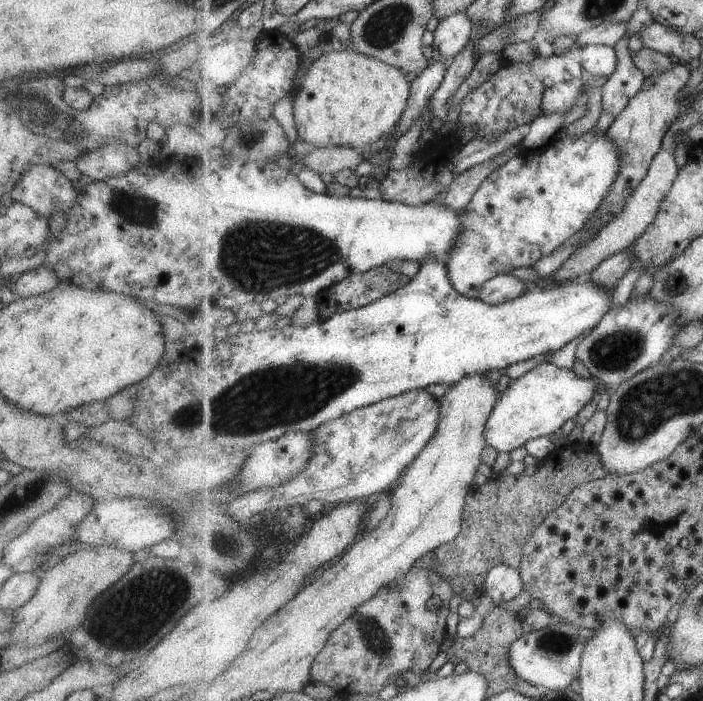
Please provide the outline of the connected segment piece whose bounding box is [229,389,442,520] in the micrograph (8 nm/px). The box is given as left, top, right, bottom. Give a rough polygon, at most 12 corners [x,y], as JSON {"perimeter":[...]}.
{"perimeter":[[415,389],[312,430],[309,468],[239,496],[237,520],[391,494],[436,434]]}

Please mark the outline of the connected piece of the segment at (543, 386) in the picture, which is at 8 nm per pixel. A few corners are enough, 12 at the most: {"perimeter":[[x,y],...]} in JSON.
{"perimeter":[[542,363],[510,382],[487,444],[511,453],[555,434],[598,380]]}

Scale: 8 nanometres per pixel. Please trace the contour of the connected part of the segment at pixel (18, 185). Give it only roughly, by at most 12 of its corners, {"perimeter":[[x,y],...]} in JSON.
{"perimeter":[[51,166],[27,168],[9,192],[37,216],[67,214],[77,185]]}

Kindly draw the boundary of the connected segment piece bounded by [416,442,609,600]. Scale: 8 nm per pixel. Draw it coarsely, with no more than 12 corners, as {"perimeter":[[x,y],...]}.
{"perimeter":[[593,444],[535,476],[474,485],[459,536],[417,560],[467,600],[576,488],[609,474]]}

